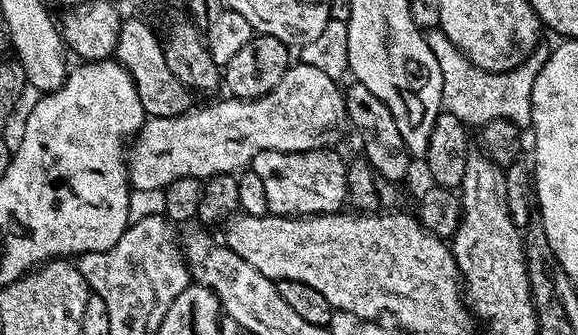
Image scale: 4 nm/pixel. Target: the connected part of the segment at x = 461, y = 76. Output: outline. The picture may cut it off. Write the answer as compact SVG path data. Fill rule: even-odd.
M441 29L428 31L427 37L431 52L435 52L435 60L445 62L441 104L448 113L471 128L480 128L491 120L504 118L522 128L532 125L531 88L535 88L535 76L539 76L543 64L549 59L551 50L548 45L538 45L522 66L493 74L489 70L480 70L459 47L447 40Z

